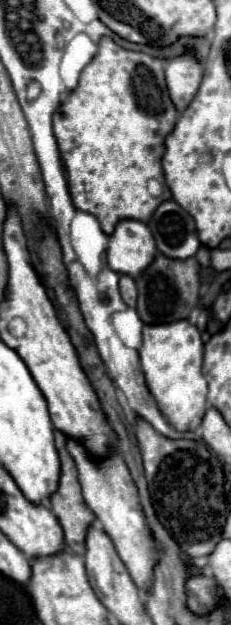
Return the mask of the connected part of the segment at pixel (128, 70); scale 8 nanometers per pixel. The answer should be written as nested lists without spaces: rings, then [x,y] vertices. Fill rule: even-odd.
[[[103,37],[99,53],[81,71],[79,85],[53,115],[53,129],[67,169],[73,205],[95,215],[107,235],[123,219],[149,221],[157,205],[171,199],[169,189],[163,189],[159,199],[151,197],[147,181],[165,181],[161,157],[165,153],[165,137],[175,123],[177,109],[169,99],[161,61],[145,53],[127,51]]]

